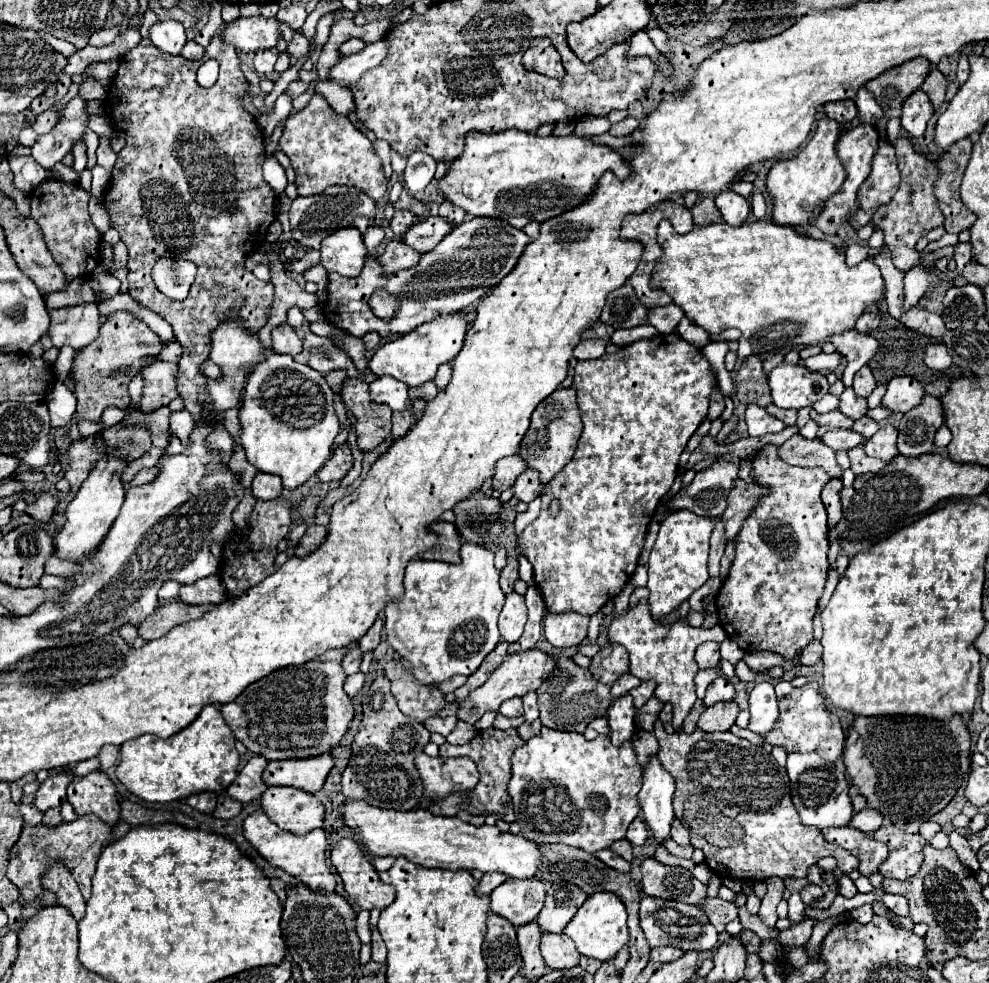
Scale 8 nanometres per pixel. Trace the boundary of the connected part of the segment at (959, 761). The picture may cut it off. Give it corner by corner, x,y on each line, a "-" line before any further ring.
856,716
846,738
844,762
850,782
868,800
868,806
884,812
890,822
904,826
912,820
930,820
944,810
960,788
964,776
970,772
970,746
972,734
966,728
962,716
954,716
950,722
940,722
922,716

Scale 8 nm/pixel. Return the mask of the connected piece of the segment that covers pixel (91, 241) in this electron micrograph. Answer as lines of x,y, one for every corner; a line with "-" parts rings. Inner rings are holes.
48,178
42,184
38,184
36,190
30,194
30,218
38,222
44,234
44,242
58,262
58,266
64,270
66,282
70,284
74,278
82,276
88,278
92,268
100,262
98,248
100,248
100,232
92,224
88,216
88,200
90,196
80,184
68,184
64,180
-
96,252
96,262
94,262

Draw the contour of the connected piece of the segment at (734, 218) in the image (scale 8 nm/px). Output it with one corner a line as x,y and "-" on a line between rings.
726,190
726,192
720,192
716,196
716,208
720,210
722,214
722,220
730,226
740,226
746,222
748,214
750,214
750,204
746,198
738,196
736,192
732,190

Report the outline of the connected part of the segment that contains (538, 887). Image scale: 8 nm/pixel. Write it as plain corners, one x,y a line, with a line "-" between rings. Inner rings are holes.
508,878
490,894
490,898
492,898
490,910
494,914
510,920
514,926
522,926
534,920
542,910
546,886
536,878
532,880

